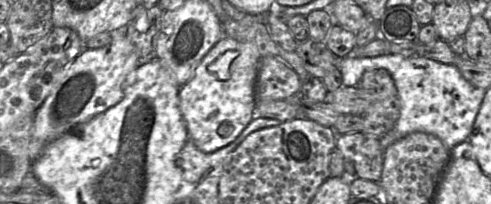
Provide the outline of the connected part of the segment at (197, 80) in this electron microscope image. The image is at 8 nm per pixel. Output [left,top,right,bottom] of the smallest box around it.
[180,36,261,152]

